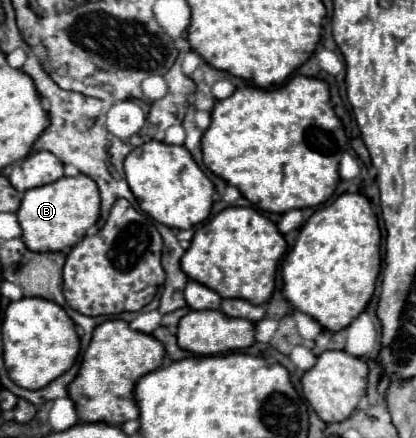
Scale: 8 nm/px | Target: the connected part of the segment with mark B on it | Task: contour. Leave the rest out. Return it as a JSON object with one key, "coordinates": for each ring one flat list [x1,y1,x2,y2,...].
{"coordinates":[[78,174,74,178,64,176,52,184,26,190,16,212,22,228,22,240,32,252,62,252,66,248,72,248,96,224,98,214,100,194,96,182,84,174]]}

